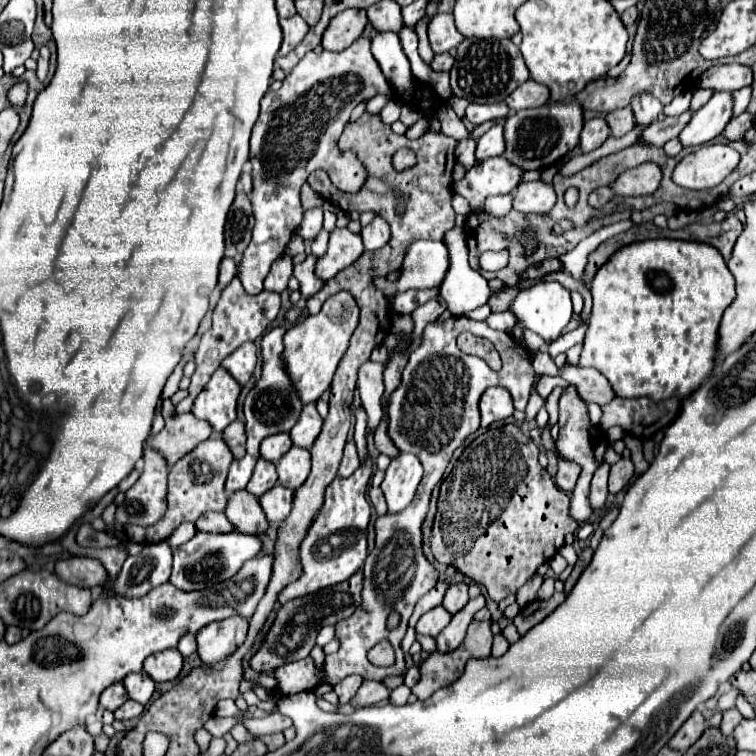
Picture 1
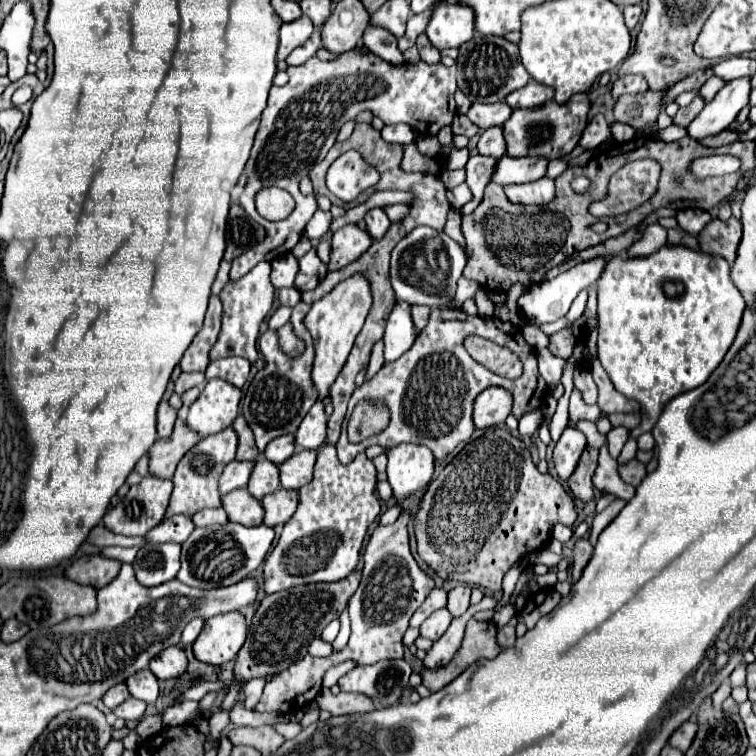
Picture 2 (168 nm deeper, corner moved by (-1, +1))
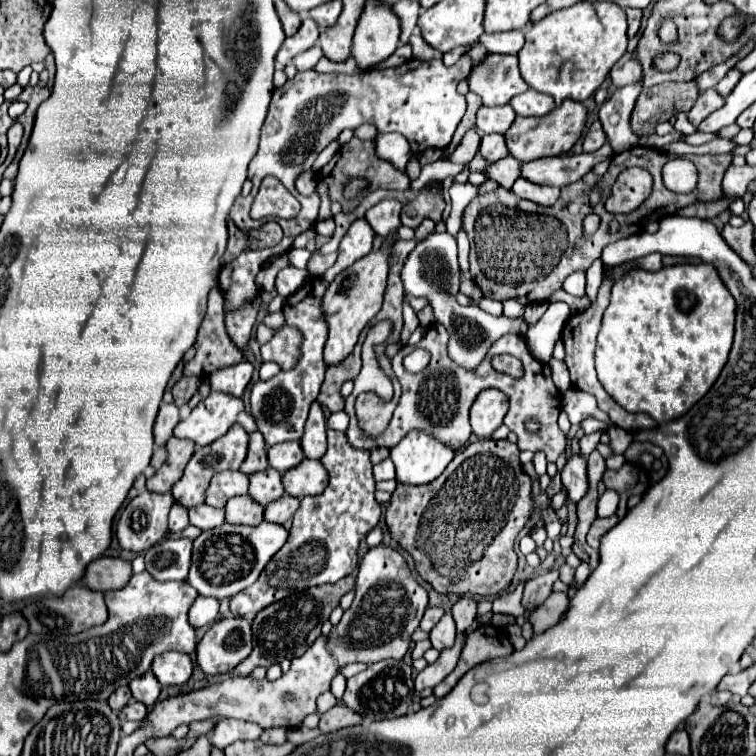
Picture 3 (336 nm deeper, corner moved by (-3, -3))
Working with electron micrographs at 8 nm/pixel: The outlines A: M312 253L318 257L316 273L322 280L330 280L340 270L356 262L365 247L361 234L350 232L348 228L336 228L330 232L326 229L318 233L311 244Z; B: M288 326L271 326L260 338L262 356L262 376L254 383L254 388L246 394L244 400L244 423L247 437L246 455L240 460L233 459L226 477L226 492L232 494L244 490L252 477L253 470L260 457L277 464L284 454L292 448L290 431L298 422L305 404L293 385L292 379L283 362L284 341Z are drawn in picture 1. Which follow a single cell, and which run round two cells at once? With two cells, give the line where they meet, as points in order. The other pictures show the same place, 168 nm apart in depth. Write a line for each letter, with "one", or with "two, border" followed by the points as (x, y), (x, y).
A: two, border (329, 232), (328, 246), (325, 253), (318, 257)
B: two, border (288, 433), (282, 431), (268, 435), (259, 444), (258, 452), (260, 456)

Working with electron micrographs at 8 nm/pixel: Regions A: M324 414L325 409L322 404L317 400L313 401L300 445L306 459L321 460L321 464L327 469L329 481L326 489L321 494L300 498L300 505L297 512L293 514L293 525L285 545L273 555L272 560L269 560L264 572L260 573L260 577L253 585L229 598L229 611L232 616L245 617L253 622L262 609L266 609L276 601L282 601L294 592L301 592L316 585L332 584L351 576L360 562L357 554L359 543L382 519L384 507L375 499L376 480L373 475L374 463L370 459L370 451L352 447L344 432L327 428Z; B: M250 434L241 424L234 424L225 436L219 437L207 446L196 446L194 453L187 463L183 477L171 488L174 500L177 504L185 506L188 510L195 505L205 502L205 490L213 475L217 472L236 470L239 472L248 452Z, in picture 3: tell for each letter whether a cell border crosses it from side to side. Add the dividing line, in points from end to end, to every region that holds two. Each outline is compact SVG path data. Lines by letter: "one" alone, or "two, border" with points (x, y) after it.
A: two, border (327, 428), (325, 431), (327, 447), (321, 459)
B: one

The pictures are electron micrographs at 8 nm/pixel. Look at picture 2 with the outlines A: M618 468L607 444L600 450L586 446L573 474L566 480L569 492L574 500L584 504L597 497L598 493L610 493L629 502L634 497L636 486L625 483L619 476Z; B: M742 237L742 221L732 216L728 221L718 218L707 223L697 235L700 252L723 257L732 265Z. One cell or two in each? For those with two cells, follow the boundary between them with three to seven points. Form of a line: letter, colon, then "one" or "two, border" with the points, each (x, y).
A: two, border (600, 450), (597, 465), (591, 477), (591, 482), (597, 493)
B: one

